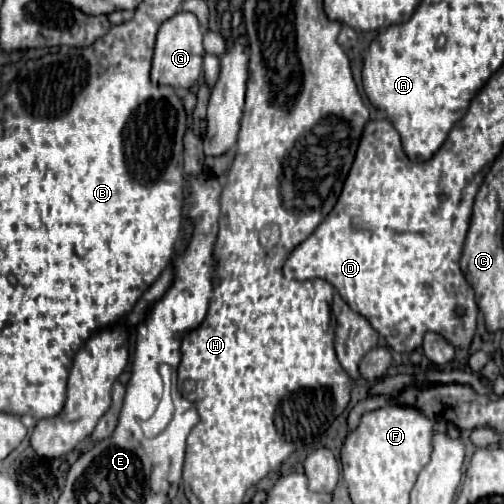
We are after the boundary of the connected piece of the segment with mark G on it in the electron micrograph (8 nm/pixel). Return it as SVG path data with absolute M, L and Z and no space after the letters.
M177 12L167 22L161 24L155 52L153 52L153 68L151 68L151 80L155 84L167 84L173 88L191 88L199 76L201 76L201 64L203 64L203 34L199 28L199 22L195 14L191 12Z

